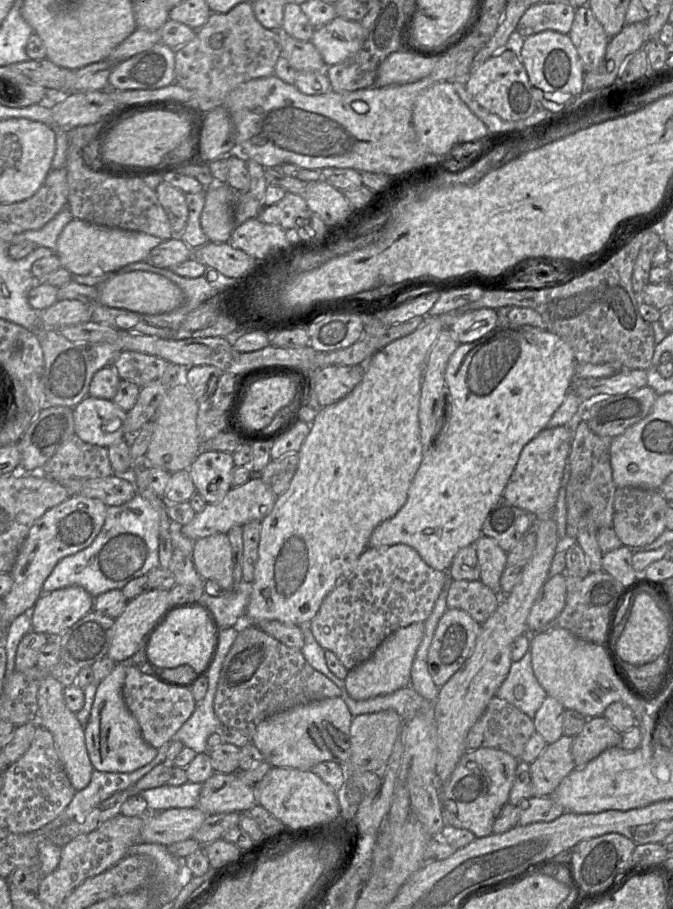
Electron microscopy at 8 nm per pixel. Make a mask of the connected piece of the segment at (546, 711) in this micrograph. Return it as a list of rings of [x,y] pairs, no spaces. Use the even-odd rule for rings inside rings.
[[[547,695],[537,710],[533,720],[535,732],[539,733],[547,744],[556,742],[563,734],[563,714],[565,708],[554,697]]]

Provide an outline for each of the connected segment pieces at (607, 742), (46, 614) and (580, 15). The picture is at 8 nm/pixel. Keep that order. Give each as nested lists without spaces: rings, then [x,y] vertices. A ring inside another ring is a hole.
[[[604,716],[588,718],[583,729],[573,737],[572,757],[575,767],[583,767],[608,748],[620,746],[622,733],[612,727]]]
[[[70,586],[42,594],[33,607],[31,631],[44,633],[51,639],[60,636],[93,610],[94,598],[80,586]]]
[[[588,5],[576,8],[568,35],[581,58],[584,75],[595,70],[605,55],[610,38]]]

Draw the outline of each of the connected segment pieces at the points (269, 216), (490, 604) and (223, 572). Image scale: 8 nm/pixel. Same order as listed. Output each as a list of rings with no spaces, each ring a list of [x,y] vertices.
[[[287,193],[278,203],[263,207],[257,218],[264,223],[278,225],[285,230],[292,230],[296,229],[296,219],[308,209],[303,196]]]
[[[453,580],[447,595],[447,608],[467,612],[477,623],[483,624],[500,603],[500,594],[495,594],[480,580]]]
[[[227,533],[195,540],[192,561],[204,580],[217,582],[224,591],[233,589],[232,547]]]

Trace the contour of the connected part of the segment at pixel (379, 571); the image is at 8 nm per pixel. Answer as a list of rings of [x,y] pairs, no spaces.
[[[406,544],[368,547],[353,570],[326,596],[319,611],[310,621],[312,634],[324,649],[335,653],[350,671],[371,657],[381,642],[394,631],[416,622],[425,622],[448,580],[447,571],[431,568],[418,552]]]

